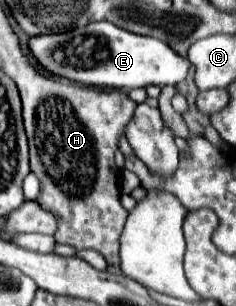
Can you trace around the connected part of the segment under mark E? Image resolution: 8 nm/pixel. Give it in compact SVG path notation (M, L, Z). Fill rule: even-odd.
M91 22L71 32L31 38L29 48L33 56L51 74L67 76L69 80L85 86L101 86L101 88L133 90L151 84L157 86L179 84L187 78L191 66L191 62L185 56L179 56L165 42L151 36L127 32L123 28L113 26L111 22Z

